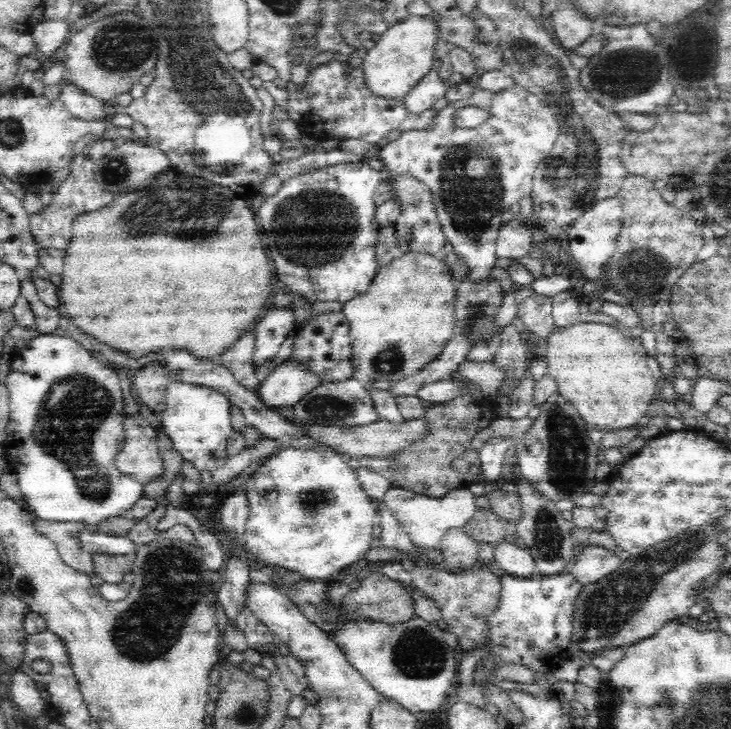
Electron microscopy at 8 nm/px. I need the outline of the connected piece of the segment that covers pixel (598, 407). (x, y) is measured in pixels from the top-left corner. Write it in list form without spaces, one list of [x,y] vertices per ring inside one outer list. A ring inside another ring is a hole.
[[[580,321],[572,326],[554,330],[546,337],[543,361],[546,363],[545,374],[555,380],[557,391],[570,402],[588,427],[594,426],[606,432],[643,423],[657,381],[647,368],[646,358],[634,352],[629,338],[620,329],[602,322]]]

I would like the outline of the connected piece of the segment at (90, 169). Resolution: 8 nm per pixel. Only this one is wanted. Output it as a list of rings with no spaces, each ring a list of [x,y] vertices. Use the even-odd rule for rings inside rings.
[[[83,150],[73,157],[71,173],[52,193],[52,198],[46,206],[40,208],[40,212],[29,216],[29,227],[34,242],[38,248],[52,250],[68,250],[72,238],[74,222],[84,214],[95,212],[104,206],[108,206],[114,198],[114,194],[102,190],[98,186],[97,178],[94,178],[95,162]]]

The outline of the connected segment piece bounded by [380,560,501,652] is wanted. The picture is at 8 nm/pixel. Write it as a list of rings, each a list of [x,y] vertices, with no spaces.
[[[398,560],[385,563],[380,568],[381,574],[391,580],[412,586],[430,598],[440,611],[440,619],[446,623],[446,629],[458,639],[457,646],[465,652],[470,652],[472,647],[479,647],[486,641],[486,618],[500,602],[501,575],[496,571],[477,567],[472,571],[452,573],[443,567],[429,565],[414,570],[404,570]]]

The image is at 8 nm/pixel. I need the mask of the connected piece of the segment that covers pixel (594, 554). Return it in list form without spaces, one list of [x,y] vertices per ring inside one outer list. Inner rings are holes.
[[[595,544],[586,545],[576,551],[574,568],[570,575],[584,587],[601,582],[615,574],[622,564],[623,556]]]

